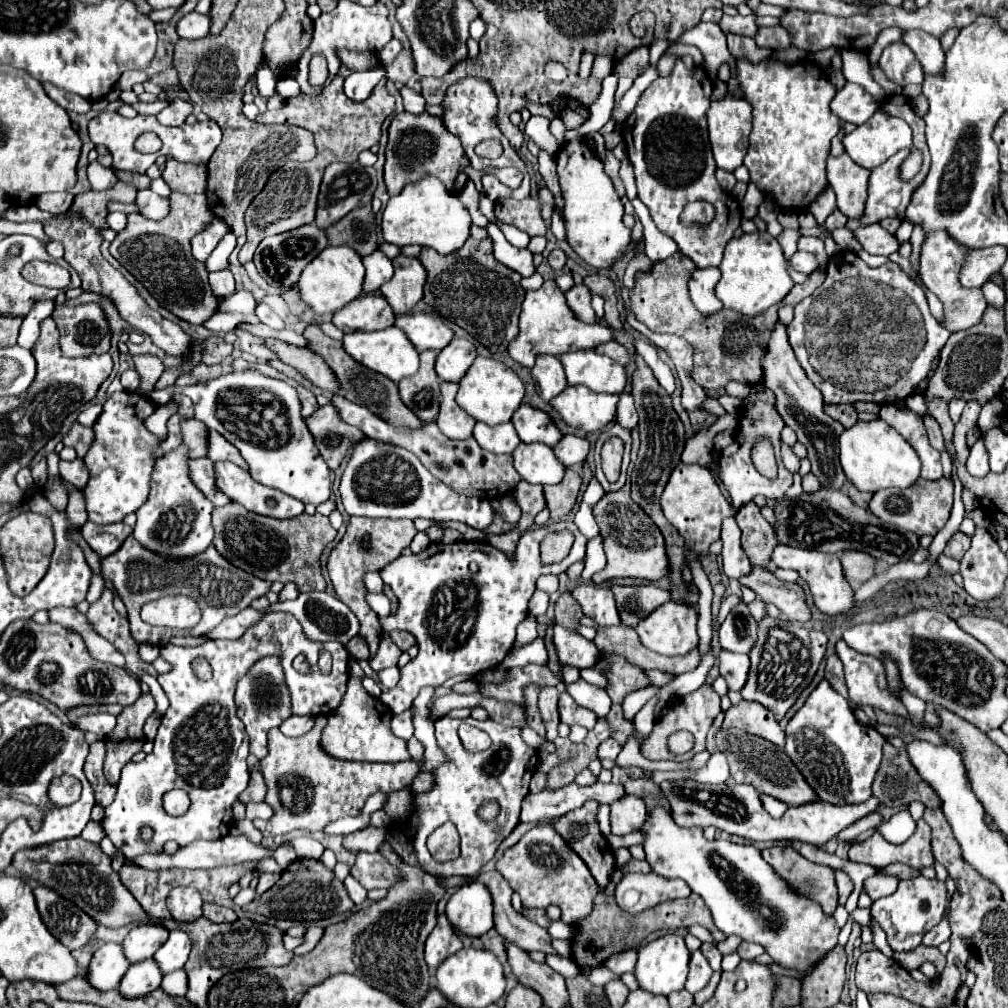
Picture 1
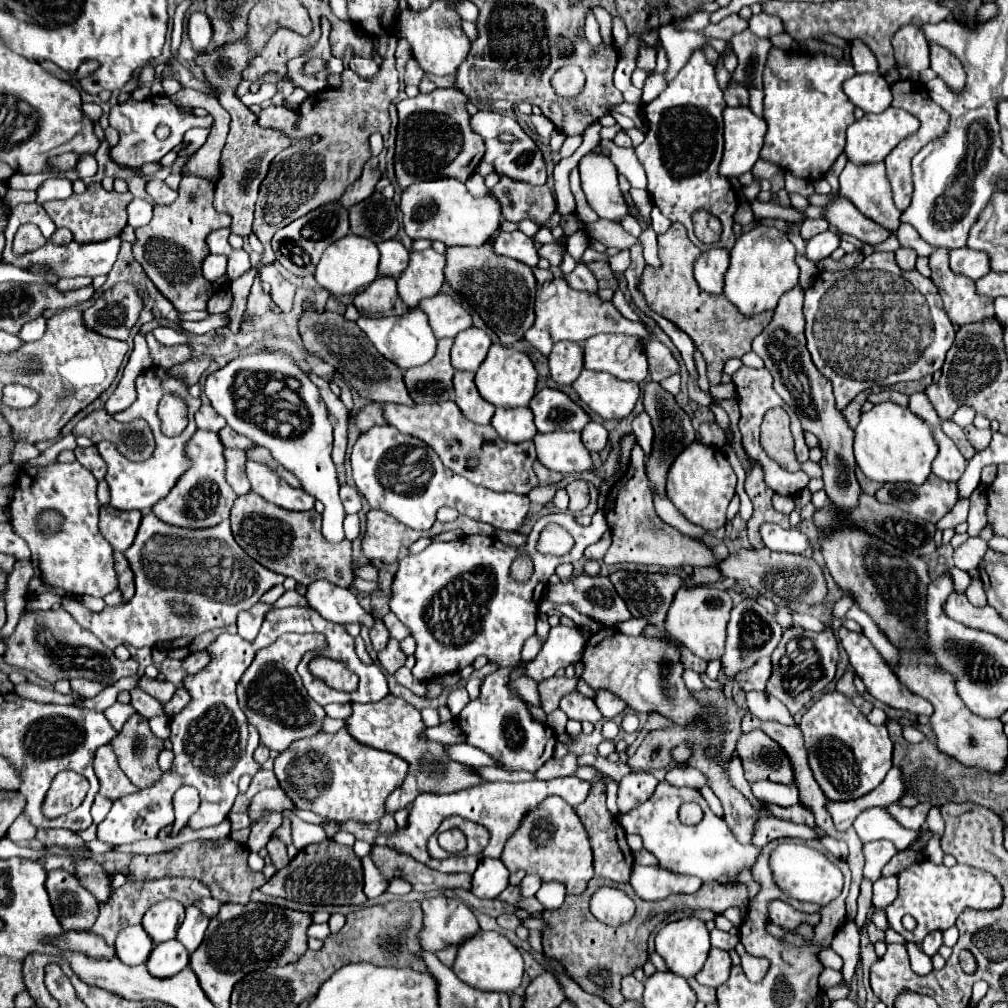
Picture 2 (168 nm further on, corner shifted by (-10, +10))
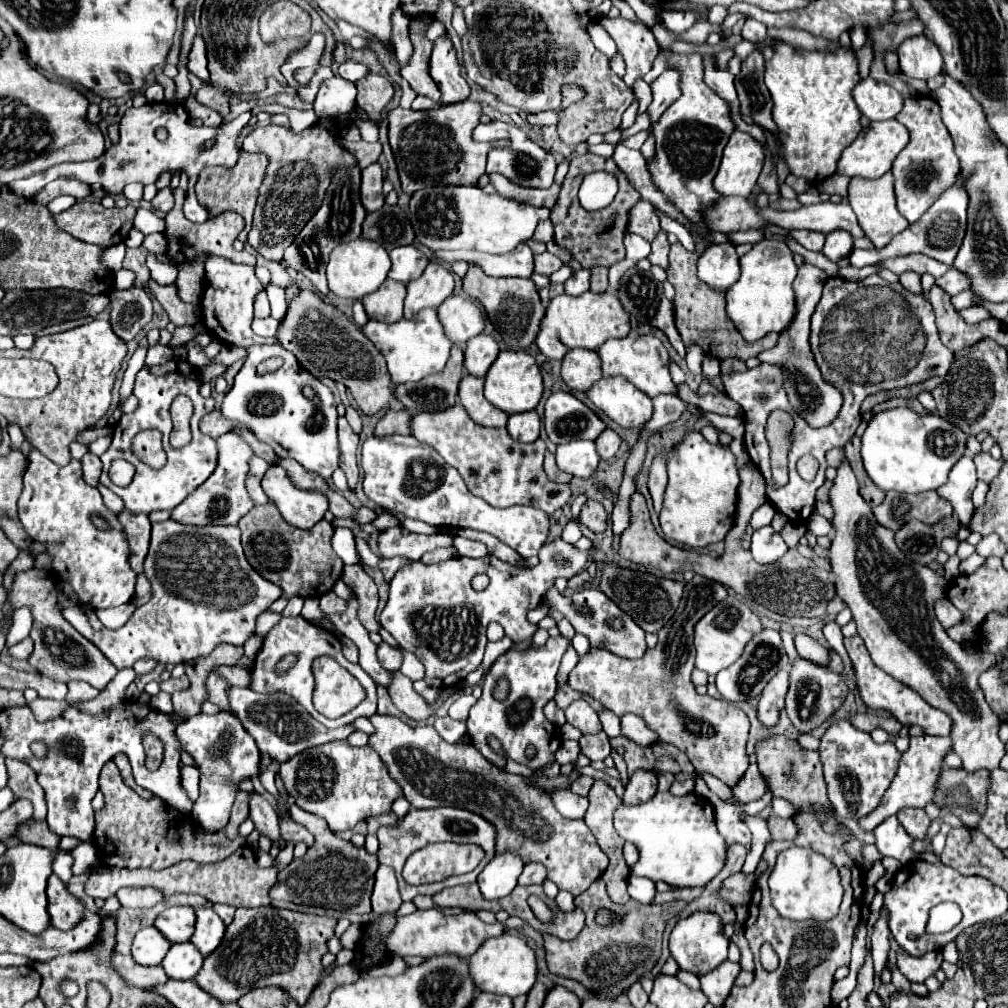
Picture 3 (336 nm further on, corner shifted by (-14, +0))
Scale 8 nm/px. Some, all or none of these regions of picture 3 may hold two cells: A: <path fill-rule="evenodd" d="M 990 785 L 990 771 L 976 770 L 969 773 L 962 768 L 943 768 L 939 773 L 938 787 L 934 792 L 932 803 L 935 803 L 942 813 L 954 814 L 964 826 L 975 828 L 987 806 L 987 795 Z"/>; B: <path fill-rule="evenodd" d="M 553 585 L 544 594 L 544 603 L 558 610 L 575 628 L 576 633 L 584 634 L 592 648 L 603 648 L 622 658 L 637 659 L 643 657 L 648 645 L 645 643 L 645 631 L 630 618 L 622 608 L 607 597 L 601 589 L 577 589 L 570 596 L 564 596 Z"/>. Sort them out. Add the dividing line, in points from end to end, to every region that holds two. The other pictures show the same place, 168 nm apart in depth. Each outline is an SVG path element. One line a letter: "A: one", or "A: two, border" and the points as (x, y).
A: one
B: one

